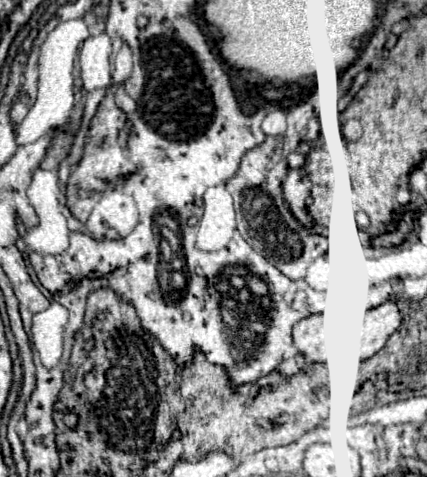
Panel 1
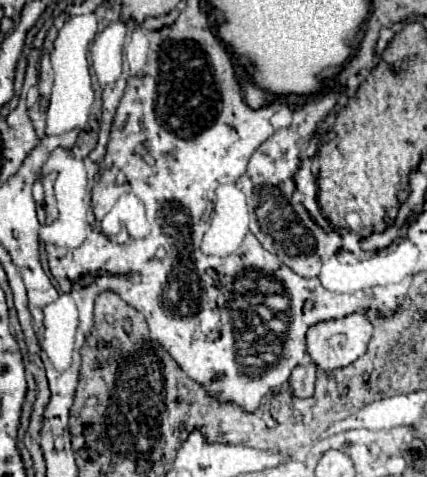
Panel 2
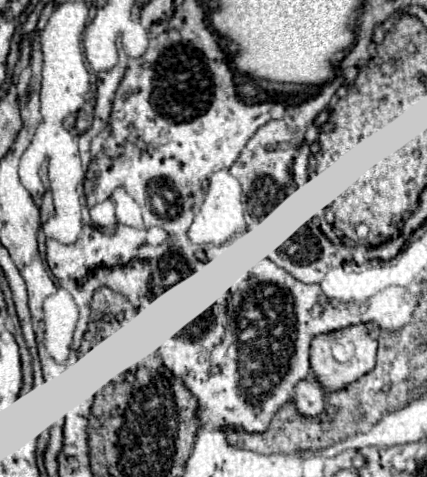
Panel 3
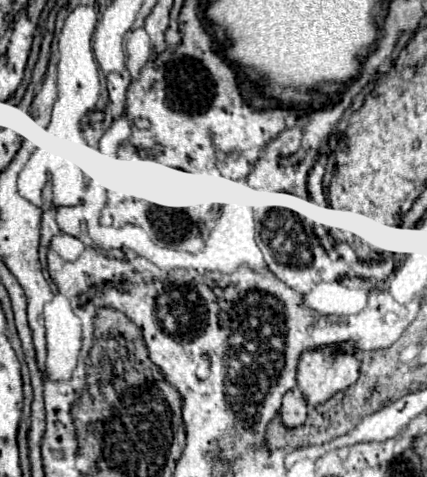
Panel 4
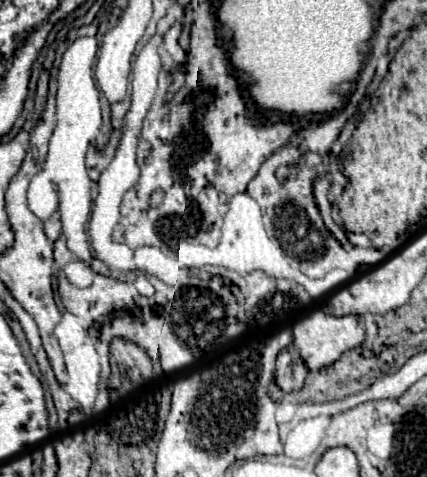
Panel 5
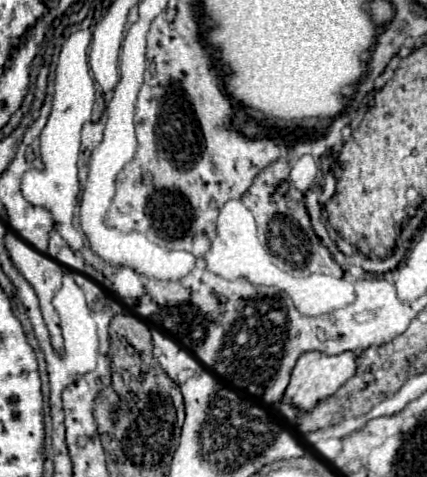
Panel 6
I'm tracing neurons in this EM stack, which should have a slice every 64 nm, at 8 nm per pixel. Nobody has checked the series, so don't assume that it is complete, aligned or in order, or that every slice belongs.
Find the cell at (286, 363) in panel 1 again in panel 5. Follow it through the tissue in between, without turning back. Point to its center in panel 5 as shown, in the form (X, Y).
(291, 373)

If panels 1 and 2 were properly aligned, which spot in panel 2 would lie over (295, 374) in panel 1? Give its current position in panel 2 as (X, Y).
(309, 377)

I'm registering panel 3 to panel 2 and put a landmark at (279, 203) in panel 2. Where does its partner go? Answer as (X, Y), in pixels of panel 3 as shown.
(270, 189)

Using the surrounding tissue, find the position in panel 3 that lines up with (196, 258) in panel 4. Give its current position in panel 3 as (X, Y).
(189, 232)

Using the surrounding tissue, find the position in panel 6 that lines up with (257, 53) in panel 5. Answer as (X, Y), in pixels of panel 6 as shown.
(248, 53)

